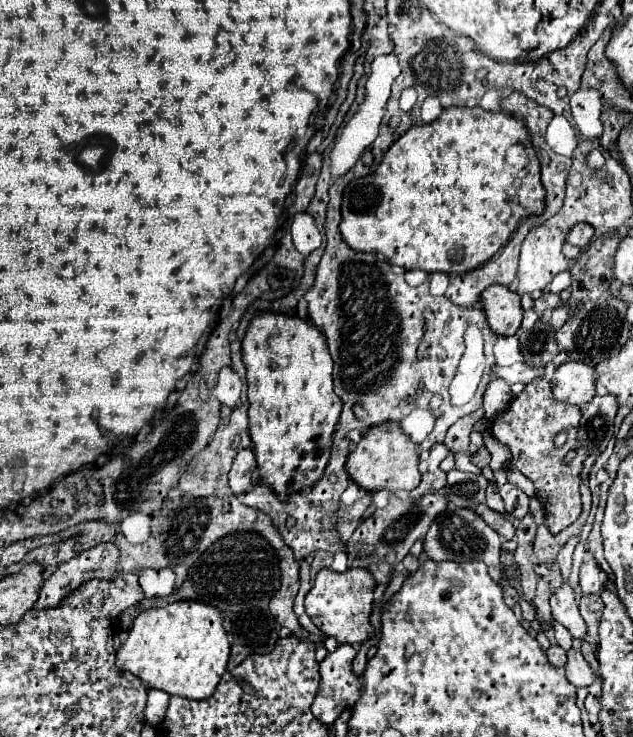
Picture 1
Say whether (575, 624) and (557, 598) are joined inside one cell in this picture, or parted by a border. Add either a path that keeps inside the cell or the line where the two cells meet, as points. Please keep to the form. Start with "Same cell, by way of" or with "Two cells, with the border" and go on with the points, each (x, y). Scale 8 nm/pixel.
Same cell, by way of (566, 596)

